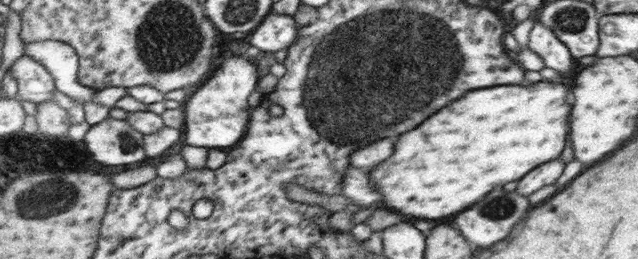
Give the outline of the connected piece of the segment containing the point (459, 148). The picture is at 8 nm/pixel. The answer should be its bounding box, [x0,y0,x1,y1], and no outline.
[370,82,568,218]

